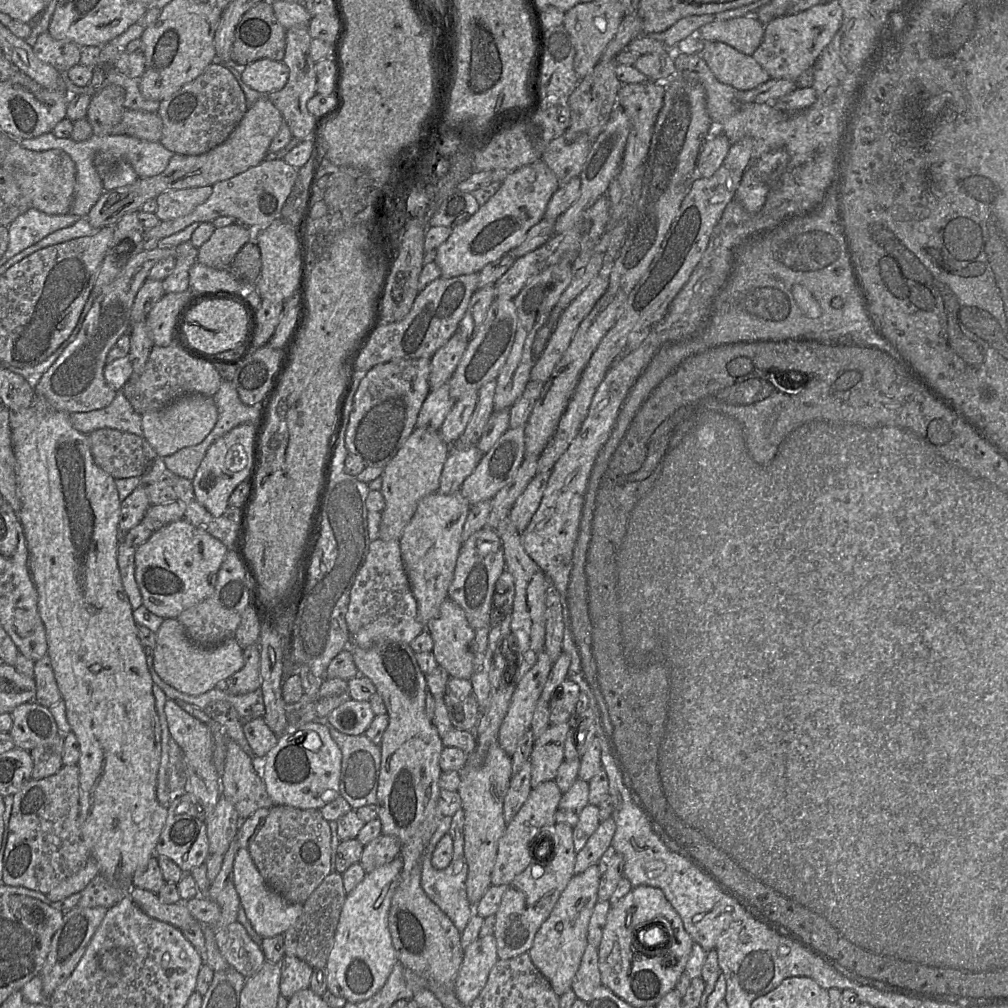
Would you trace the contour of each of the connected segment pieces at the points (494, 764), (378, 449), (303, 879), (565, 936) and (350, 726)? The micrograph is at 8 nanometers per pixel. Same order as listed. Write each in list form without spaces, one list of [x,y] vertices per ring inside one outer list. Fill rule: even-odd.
[[[494,743],[490,745],[488,751],[474,749],[459,771],[461,781],[457,792],[464,812],[464,856],[468,865],[466,892],[469,902],[475,907],[492,885],[491,874],[496,861],[498,843],[507,825],[503,803],[512,778],[512,759],[499,743]]]
[[[430,358],[392,360],[374,366],[361,379],[346,430],[345,444],[349,454],[362,458],[365,466],[385,468],[416,428],[421,407],[430,393]]]
[[[273,806],[264,825],[248,847],[266,885],[290,903],[303,904],[328,876],[331,829],[318,809]]]
[[[598,864],[591,865],[585,871],[572,876],[550,915],[537,931],[533,945],[528,951],[533,964],[549,981],[558,996],[572,989],[572,981],[588,945],[588,924],[594,906],[599,900],[600,878]]]
[[[349,699],[335,708],[324,721],[341,733],[362,735],[375,716],[369,701]]]

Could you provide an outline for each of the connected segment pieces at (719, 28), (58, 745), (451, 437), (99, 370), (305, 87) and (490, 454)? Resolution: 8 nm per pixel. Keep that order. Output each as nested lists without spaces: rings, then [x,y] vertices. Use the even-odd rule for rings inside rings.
[[[748,16],[716,21],[697,29],[695,35],[702,41],[718,41],[737,51],[751,55],[761,44],[766,25]]]
[[[59,733],[48,742],[30,750],[33,760],[31,778],[42,779],[57,773],[63,767],[63,748],[64,735]]]
[[[472,391],[456,400],[447,414],[439,433],[449,445],[464,433],[478,401],[478,391]]]
[[[157,247],[142,251],[133,257],[118,277],[104,287],[95,298],[77,337],[71,342],[55,363],[38,379],[36,398],[50,408],[65,412],[89,412],[108,406],[116,396],[104,378],[106,357],[116,341],[131,328],[131,309],[136,294],[148,278],[151,268],[158,262],[173,256],[173,247]]]
[[[292,27],[286,30],[286,46],[283,62],[289,68],[289,78],[286,85],[279,91],[268,95],[269,100],[281,112],[292,136],[299,140],[309,139],[314,117],[307,108],[308,101],[316,94],[317,76],[315,62],[310,56],[312,37],[308,27]]]
[[[524,427],[507,429],[490,450],[482,456],[474,471],[464,480],[460,488],[461,494],[471,505],[491,500],[502,487],[512,480],[524,458]]]

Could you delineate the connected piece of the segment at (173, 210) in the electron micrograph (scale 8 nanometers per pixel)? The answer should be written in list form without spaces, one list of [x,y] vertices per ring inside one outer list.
[[[212,185],[165,191],[157,197],[156,216],[160,221],[186,216],[203,204],[212,192]]]

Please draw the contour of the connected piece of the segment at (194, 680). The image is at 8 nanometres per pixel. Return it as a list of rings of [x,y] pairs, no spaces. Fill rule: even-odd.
[[[166,618],[156,632],[153,655],[154,670],[174,689],[192,696],[201,695],[226,680],[244,666],[243,649],[235,637],[213,648],[201,648],[187,637],[184,626],[176,618]]]

